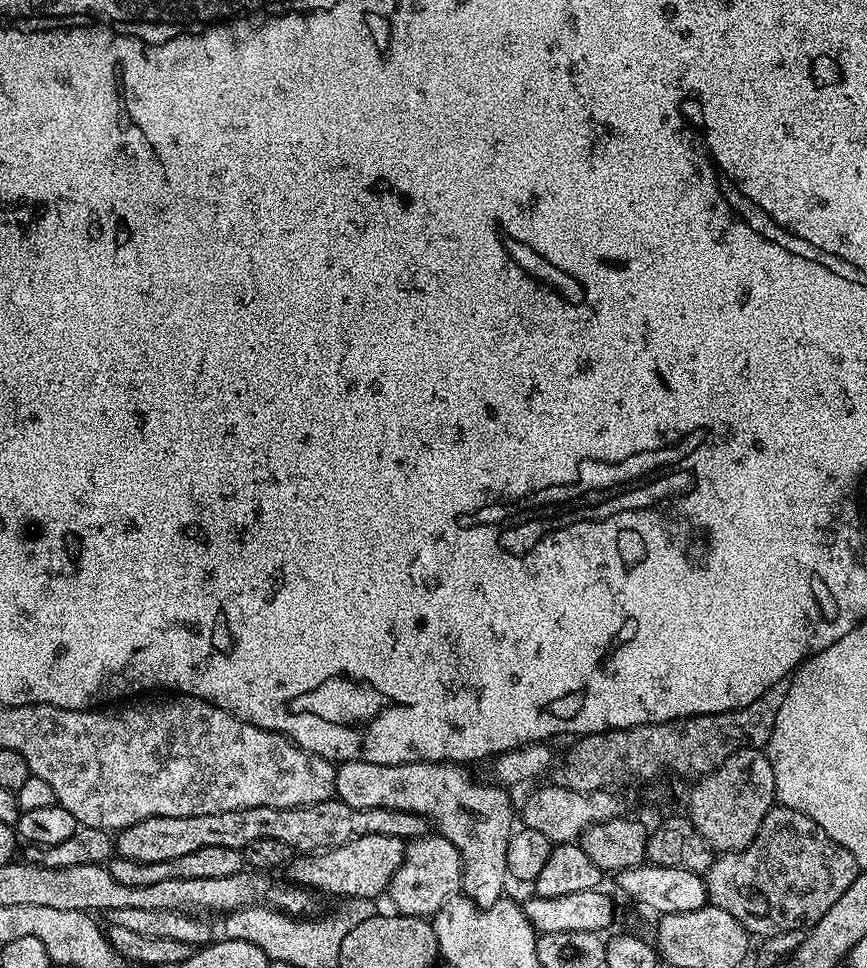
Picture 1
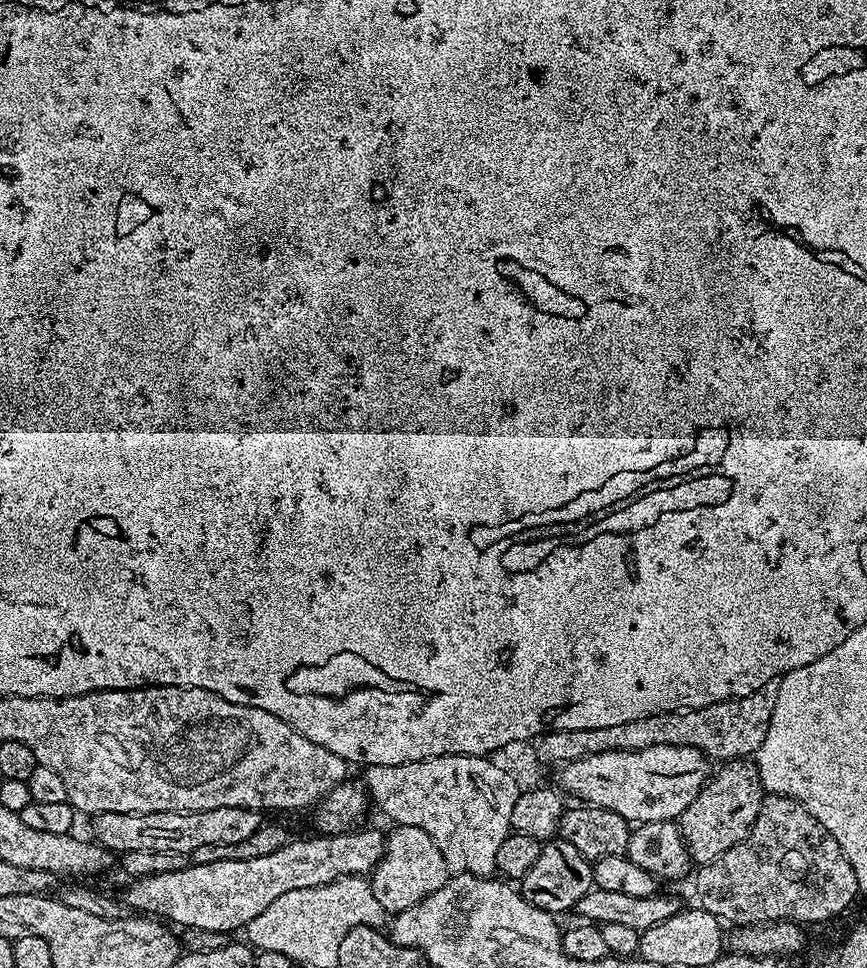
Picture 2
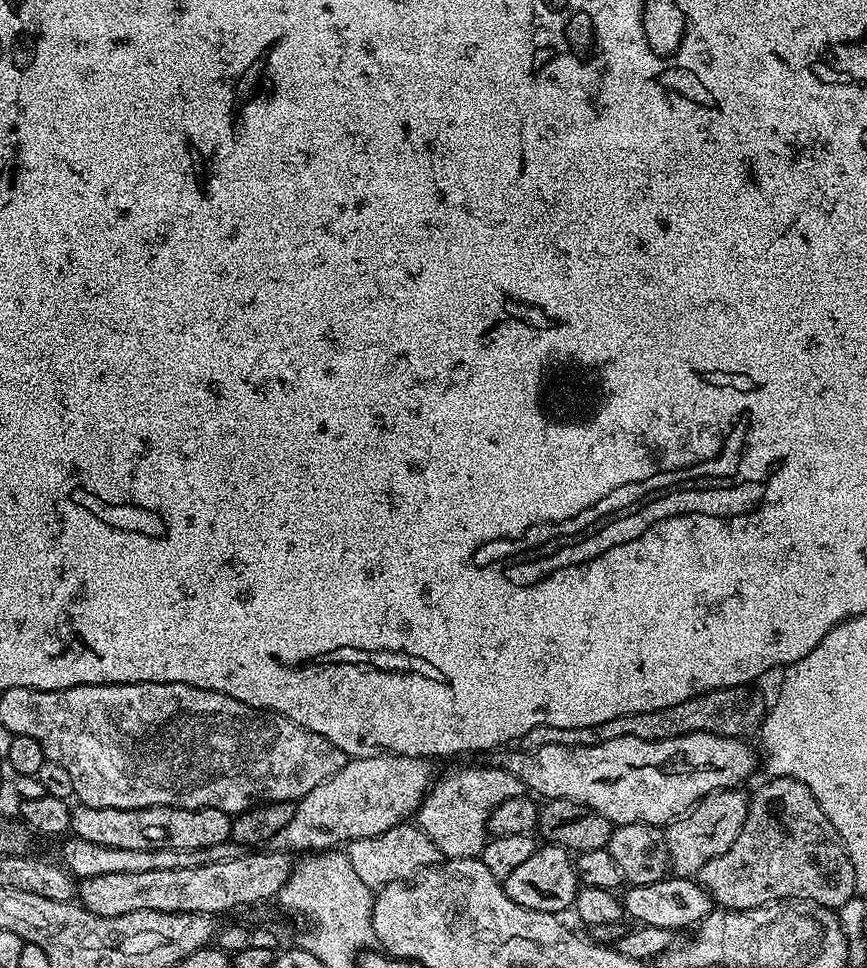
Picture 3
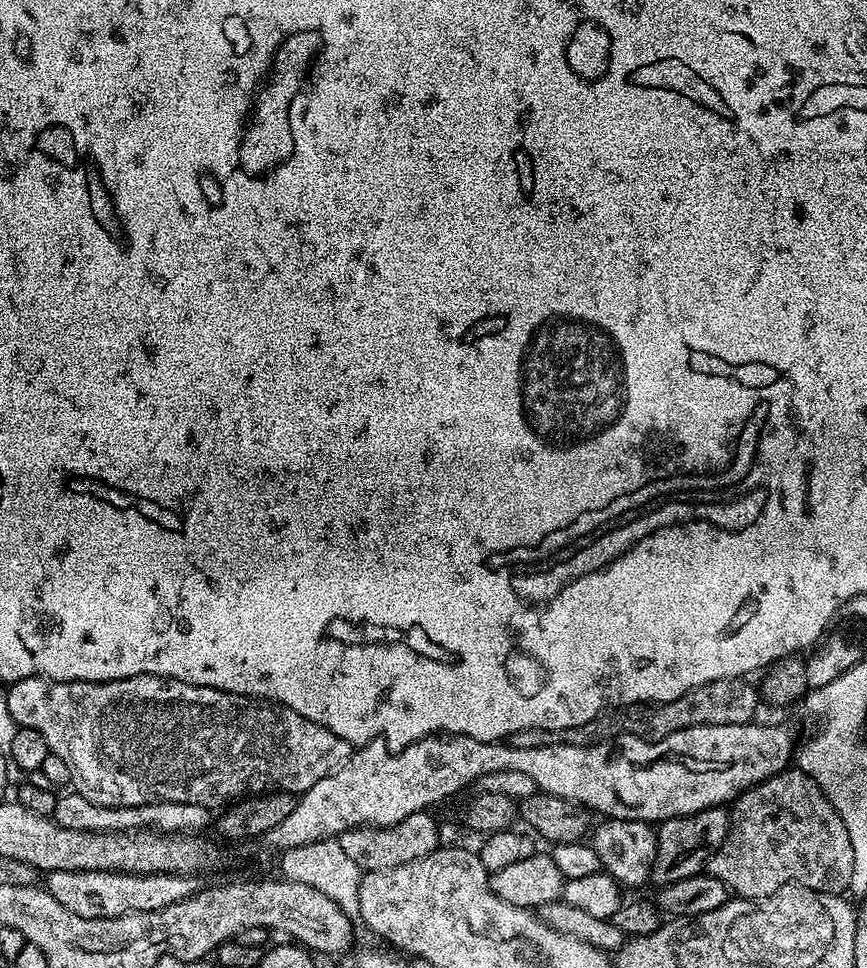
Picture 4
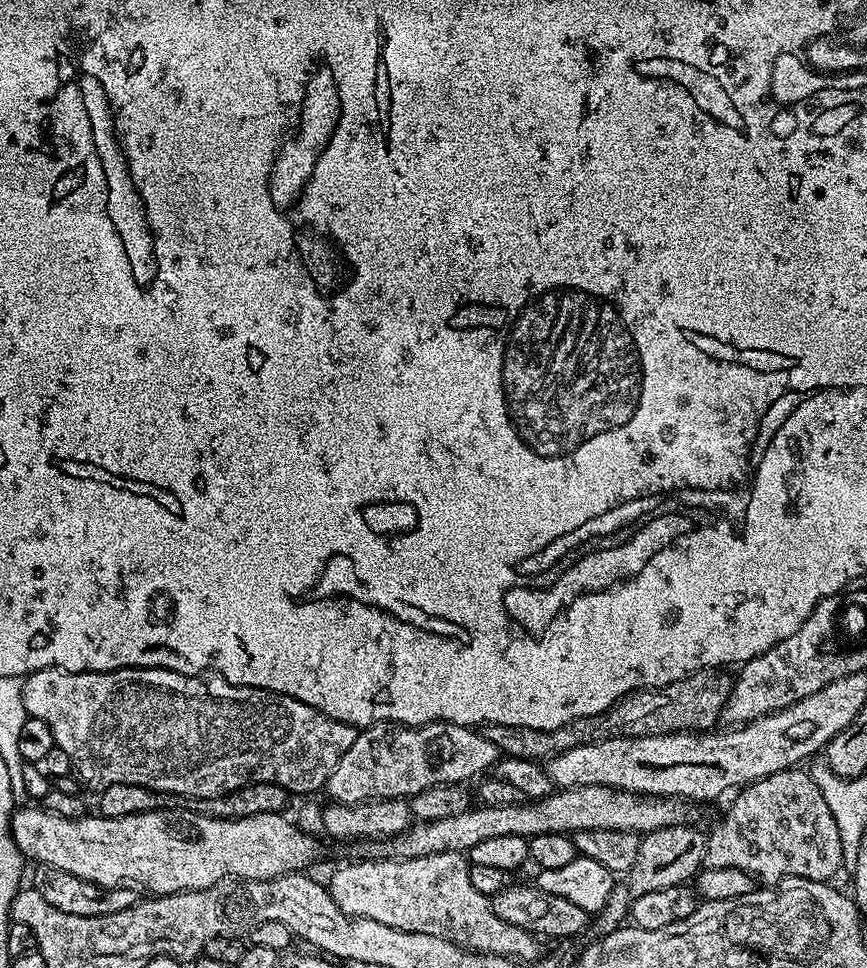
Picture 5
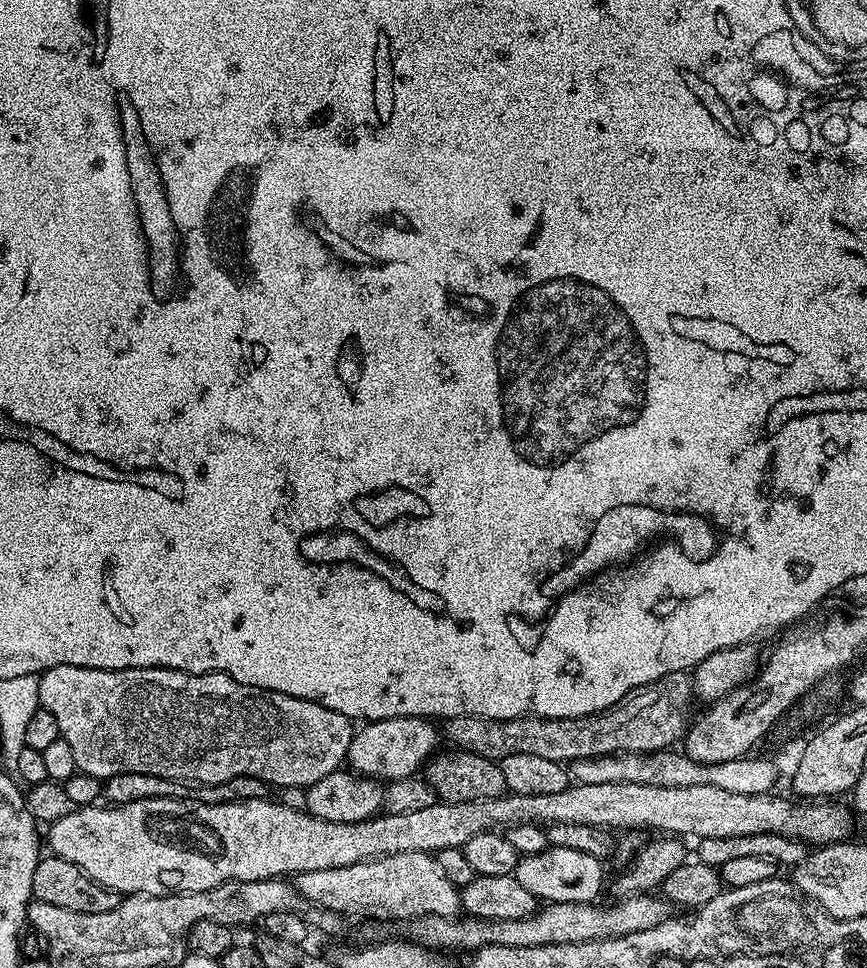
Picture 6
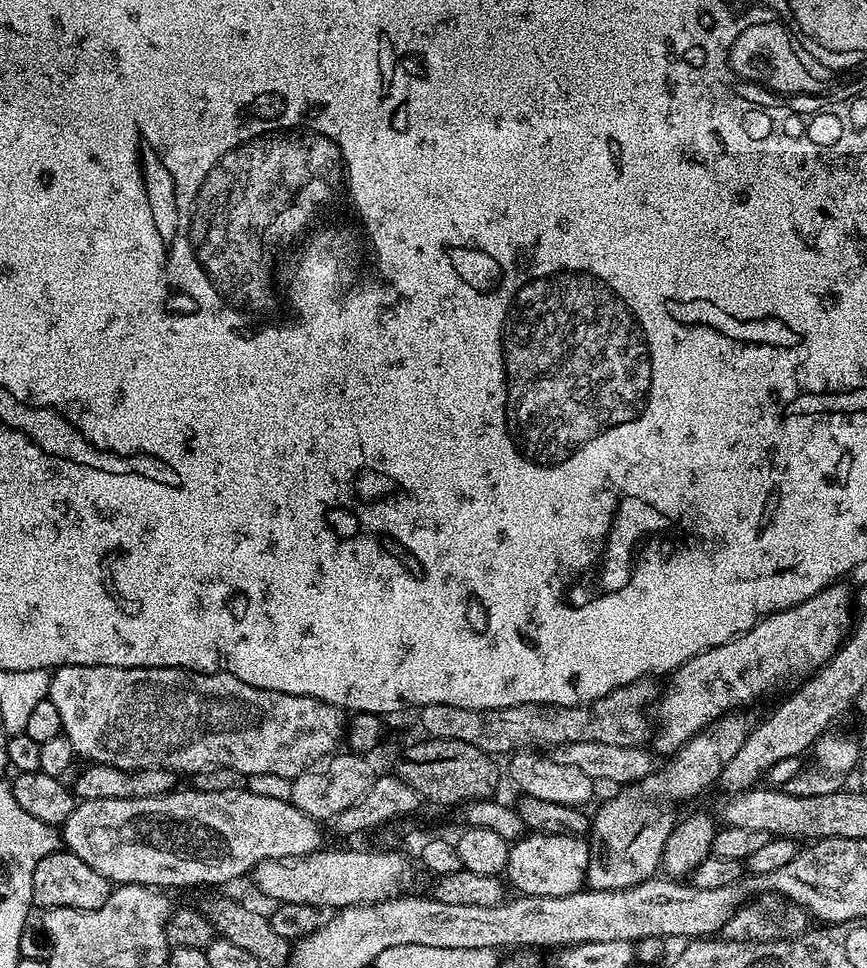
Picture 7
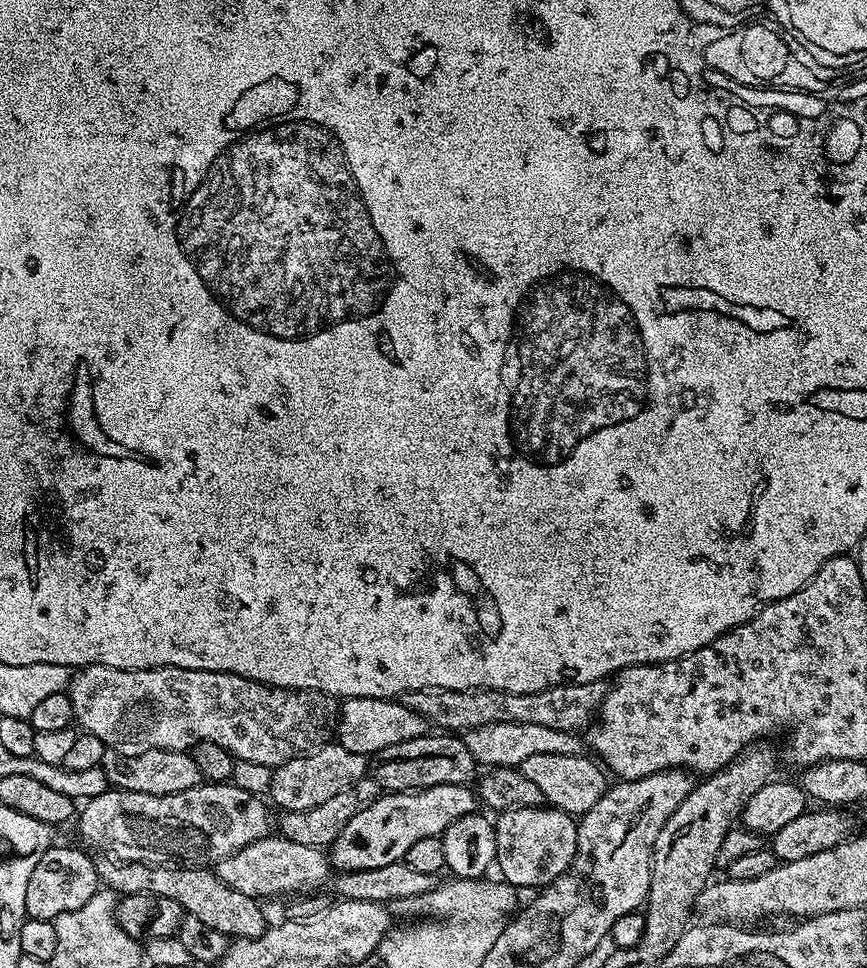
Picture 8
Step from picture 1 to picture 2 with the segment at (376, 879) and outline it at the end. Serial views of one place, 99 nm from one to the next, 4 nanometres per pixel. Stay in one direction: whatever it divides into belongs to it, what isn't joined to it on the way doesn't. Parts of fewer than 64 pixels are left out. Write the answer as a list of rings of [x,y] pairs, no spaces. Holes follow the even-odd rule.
[[[363,828],[336,835],[316,834],[313,840],[292,838],[282,850],[262,854],[262,858],[208,860],[189,868],[140,876],[122,894],[122,901],[133,913],[159,918],[180,930],[197,928],[235,934],[239,928],[240,931],[247,929],[248,923],[258,918],[274,898],[282,898],[282,894],[290,894],[290,890],[326,886],[326,882],[343,876],[371,874],[384,857],[386,836],[376,828]]]

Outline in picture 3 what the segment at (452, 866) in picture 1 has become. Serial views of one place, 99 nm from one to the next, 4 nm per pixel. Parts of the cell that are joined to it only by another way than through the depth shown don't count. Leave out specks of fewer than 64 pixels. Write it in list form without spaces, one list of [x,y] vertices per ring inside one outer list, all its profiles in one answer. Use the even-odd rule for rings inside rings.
[[[412,822],[396,824],[376,837],[352,840],[346,844],[346,854],[350,858],[350,866],[354,866],[354,874],[358,874],[358,878],[373,890],[385,888],[387,884],[411,881],[441,859],[436,843]]]

